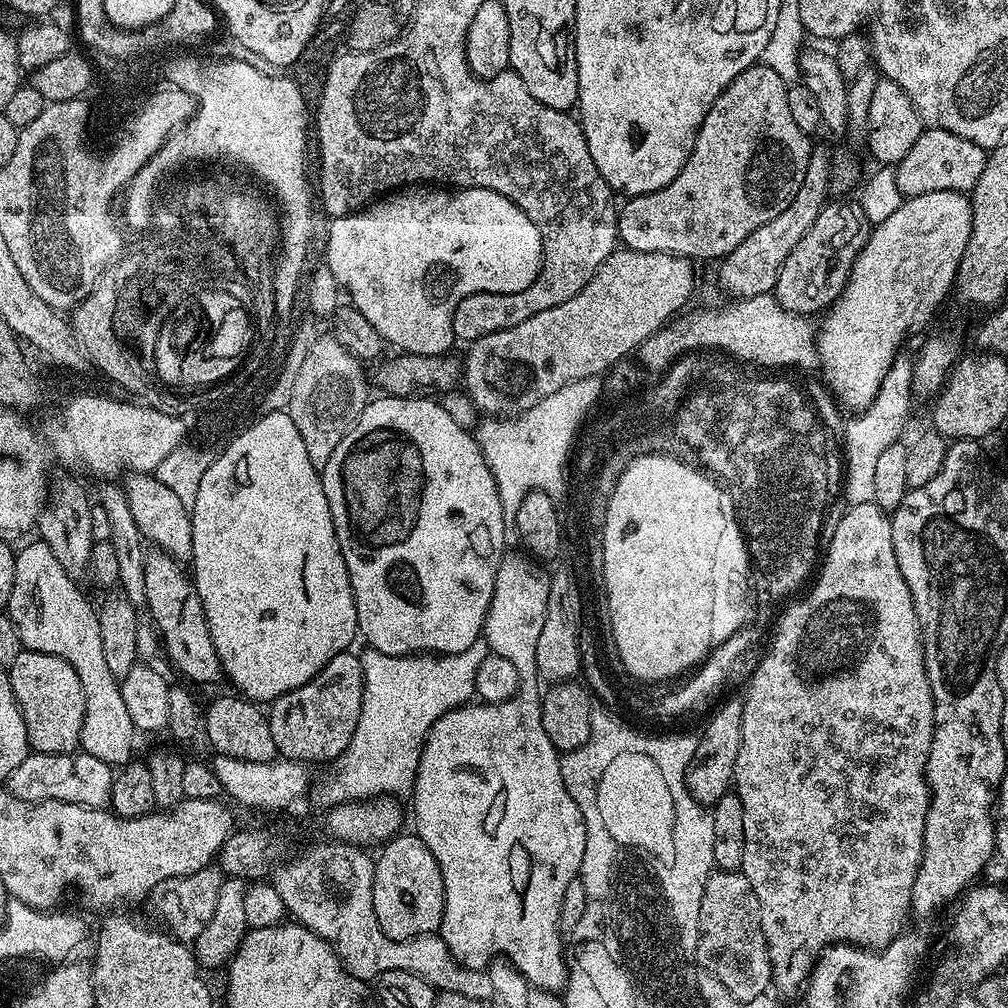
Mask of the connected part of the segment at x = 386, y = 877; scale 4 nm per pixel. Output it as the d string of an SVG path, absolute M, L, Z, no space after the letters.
M404 835L393 836L374 860L374 914L378 914L378 926L392 940L439 933L444 913L442 870L434 854L426 850L419 836Z

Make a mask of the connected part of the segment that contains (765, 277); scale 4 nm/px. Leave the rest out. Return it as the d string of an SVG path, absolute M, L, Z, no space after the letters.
M817 143L810 154L810 162L806 162L806 178L794 194L794 202L778 218L766 222L766 226L758 226L742 246L734 246L730 254L719 261L720 288L729 292L732 298L745 300L763 292L771 293L778 282L778 274L782 270L782 262L790 258L790 250L802 242L806 230L814 226L814 218L818 218L821 208L830 200L830 185L832 183L832 165L834 155L824 144Z

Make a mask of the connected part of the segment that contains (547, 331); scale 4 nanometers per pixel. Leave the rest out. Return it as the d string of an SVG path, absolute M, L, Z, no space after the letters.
M620 246L598 266L594 278L570 302L562 306L550 306L542 314L534 314L518 326L486 334L471 341L468 358L462 362L462 388L468 391L472 404L488 418L515 418L528 412L542 398L562 390L575 380L599 377L611 364L619 362L623 356L637 351L665 324L669 323L681 311L680 308L692 296L696 288L696 272L693 261L686 256L658 254L657 252L639 252Z

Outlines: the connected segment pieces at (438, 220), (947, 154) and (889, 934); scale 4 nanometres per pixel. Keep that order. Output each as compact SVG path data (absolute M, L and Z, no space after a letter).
M408 186L379 197L349 216L335 217L331 223L326 267L342 281L350 304L374 326L385 345L393 344L409 356L451 353L456 340L454 310L458 310L462 298L479 292L513 296L535 282L544 263L538 226L510 198L485 188L433 190Z
M925 127L906 158L902 158L902 162L895 165L898 190L904 198L934 194L934 190L968 194L978 178L982 178L982 170L987 161L988 152L982 146L966 142L966 138L958 138L958 134L950 134L950 130Z
M873 503L854 505L847 511L828 540L828 553L825 556L823 553L816 585L781 614L776 637L770 640L760 662L755 665L756 673L748 684L748 693L742 696L742 742L732 775L736 797L742 802L744 845L739 871L750 882L760 903L760 921L770 954L772 982L781 997L792 996L796 991L797 995L807 985L821 952L833 944L855 944L858 948L879 950L894 942L905 931L904 919L909 919L912 910L914 878L922 862L929 798L926 762L932 741L934 702L926 678L920 627L910 598L910 586L906 586L906 578L902 578L902 570L898 570L889 513Z

